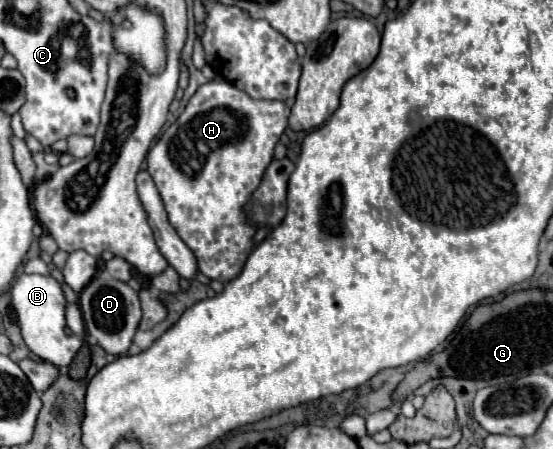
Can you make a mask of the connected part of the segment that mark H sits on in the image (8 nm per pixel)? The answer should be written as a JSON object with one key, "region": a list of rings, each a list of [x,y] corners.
{"region":[[[213,79],[197,89],[179,119],[167,127],[167,131],[147,153],[147,171],[159,189],[165,211],[169,215],[169,223],[175,227],[185,245],[195,253],[199,271],[209,279],[217,279],[221,283],[235,279],[255,247],[255,227],[245,221],[243,205],[259,187],[265,167],[273,159],[273,149],[287,127],[287,117],[289,107],[283,101],[253,99],[233,83]]]}

